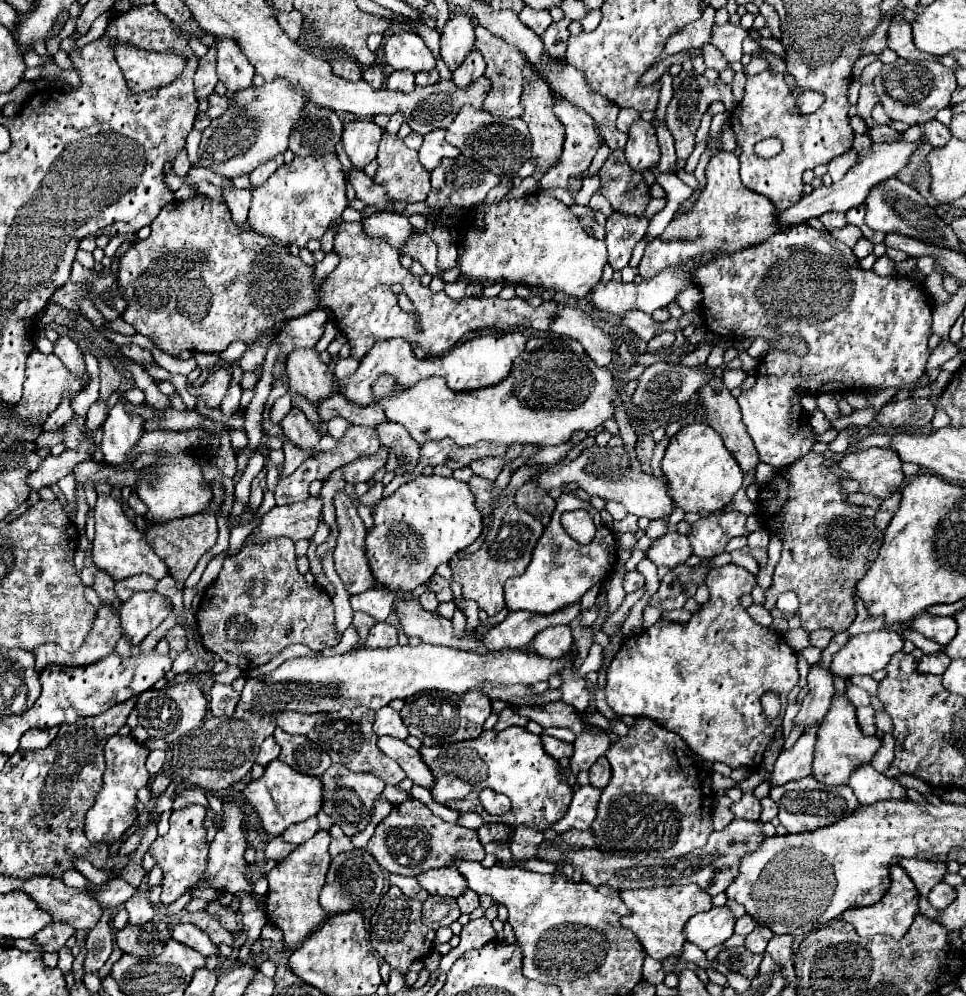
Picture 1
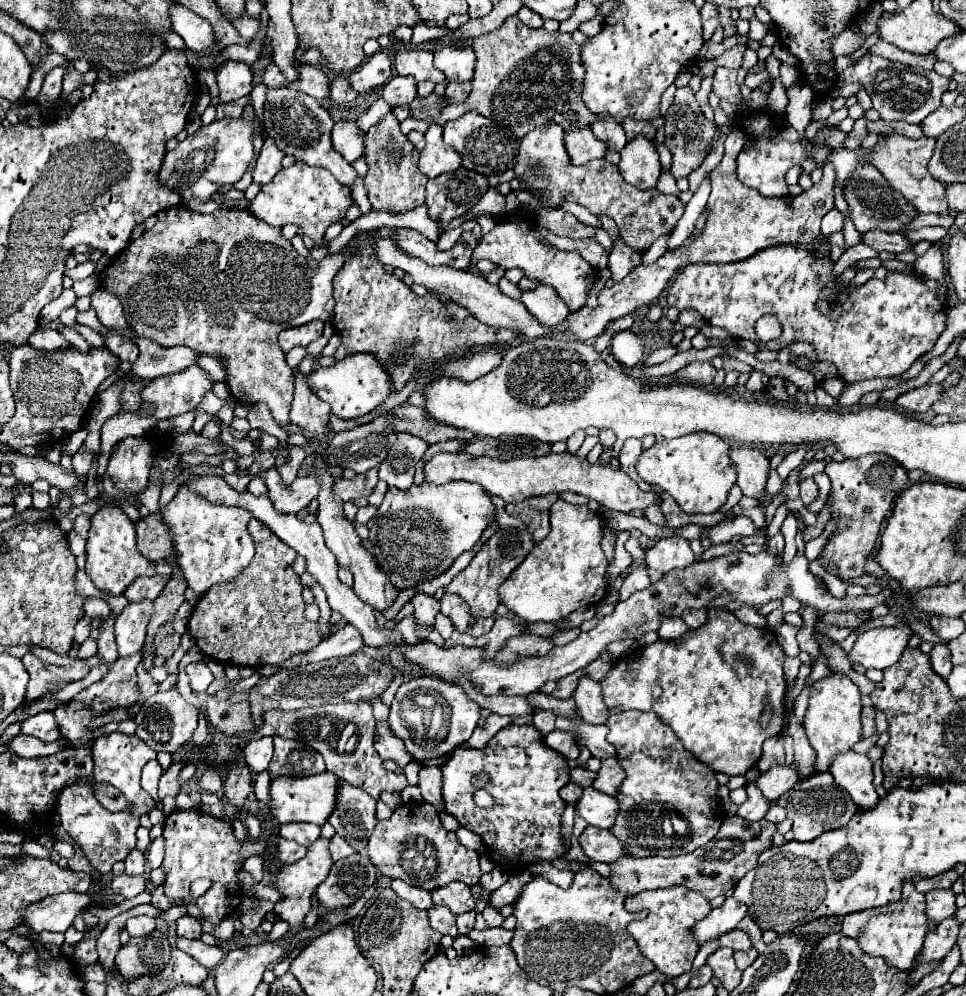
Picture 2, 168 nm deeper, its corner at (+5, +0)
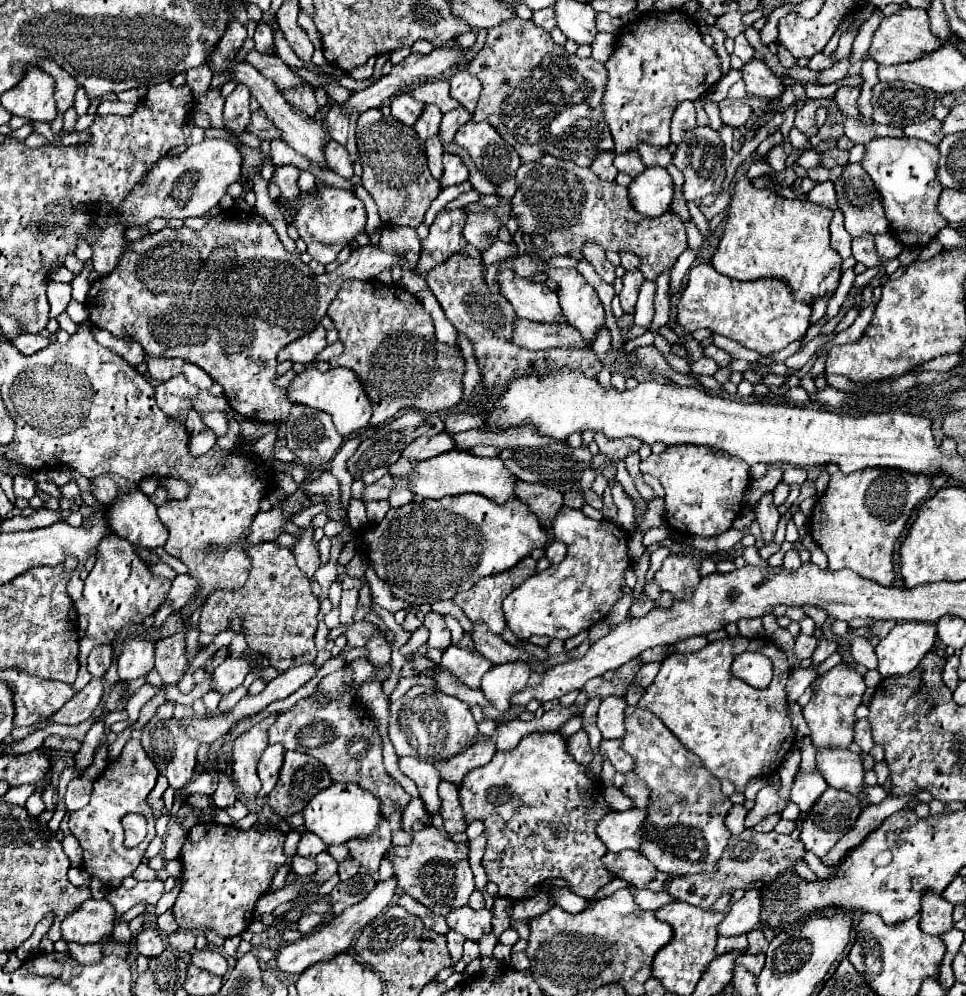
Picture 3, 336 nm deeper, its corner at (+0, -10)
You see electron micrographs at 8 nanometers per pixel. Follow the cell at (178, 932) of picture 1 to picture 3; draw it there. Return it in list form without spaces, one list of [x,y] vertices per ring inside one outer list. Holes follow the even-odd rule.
[[[196,950],[192,954],[192,964],[216,976],[224,976],[228,970],[228,960],[222,954],[212,952],[212,950],[202,950],[202,952]]]

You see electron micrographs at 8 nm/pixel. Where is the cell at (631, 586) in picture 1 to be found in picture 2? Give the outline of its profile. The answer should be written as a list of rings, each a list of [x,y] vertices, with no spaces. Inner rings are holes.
[[[637,568],[637,570],[633,570],[633,572],[625,578],[625,582],[623,582],[621,590],[619,590],[619,600],[629,598],[629,596],[631,596],[633,592],[637,592],[637,590],[645,590],[649,584],[651,584],[651,582],[649,582],[649,576],[647,576],[647,568]]]

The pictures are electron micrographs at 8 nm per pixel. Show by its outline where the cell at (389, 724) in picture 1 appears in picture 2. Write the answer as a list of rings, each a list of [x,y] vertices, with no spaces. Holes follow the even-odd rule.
[[[377,724],[377,734],[375,734],[375,750],[379,752],[381,758],[393,760],[397,766],[407,766],[415,758],[405,750],[403,742],[395,738],[389,730],[387,724]]]

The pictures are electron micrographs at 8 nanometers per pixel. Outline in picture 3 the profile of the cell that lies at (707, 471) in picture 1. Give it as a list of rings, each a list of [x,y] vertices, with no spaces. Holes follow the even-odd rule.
[[[666,448],[662,454],[650,454],[640,462],[640,472],[654,476],[664,486],[664,502],[666,502],[666,524],[682,534],[694,536],[716,536],[726,532],[732,526],[732,520],[738,516],[744,492],[750,486],[750,468],[746,462],[736,456],[726,456],[726,452],[718,452],[716,448]]]

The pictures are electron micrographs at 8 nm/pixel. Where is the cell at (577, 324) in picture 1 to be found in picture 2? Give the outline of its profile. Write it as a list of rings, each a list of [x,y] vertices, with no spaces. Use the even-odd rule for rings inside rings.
[[[539,284],[535,290],[521,290],[521,304],[545,326],[555,326],[569,316],[565,302],[545,284]]]

